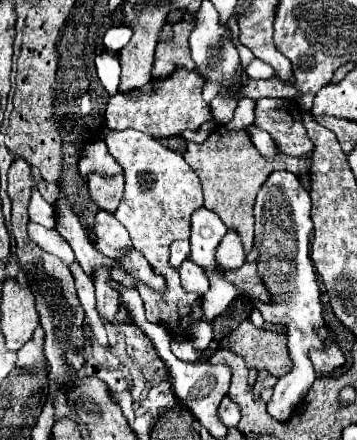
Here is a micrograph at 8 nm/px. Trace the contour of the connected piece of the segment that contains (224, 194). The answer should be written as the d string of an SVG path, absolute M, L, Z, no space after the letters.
M219 125L205 143L199 143L199 145L187 143L187 151L183 157L191 165L191 169L197 173L197 177L201 179L205 207L215 211L227 227L237 229L239 237L245 245L245 251L251 253L253 223L255 223L253 205L255 205L255 195L257 195L259 187L265 183L265 179L271 171L285 169L295 175L307 173L311 167L311 155L313 155L313 151L309 151L307 157L289 157L279 151L279 159L263 159L263 155L259 155L255 151L255 145L251 143L245 129L227 131L223 125Z

